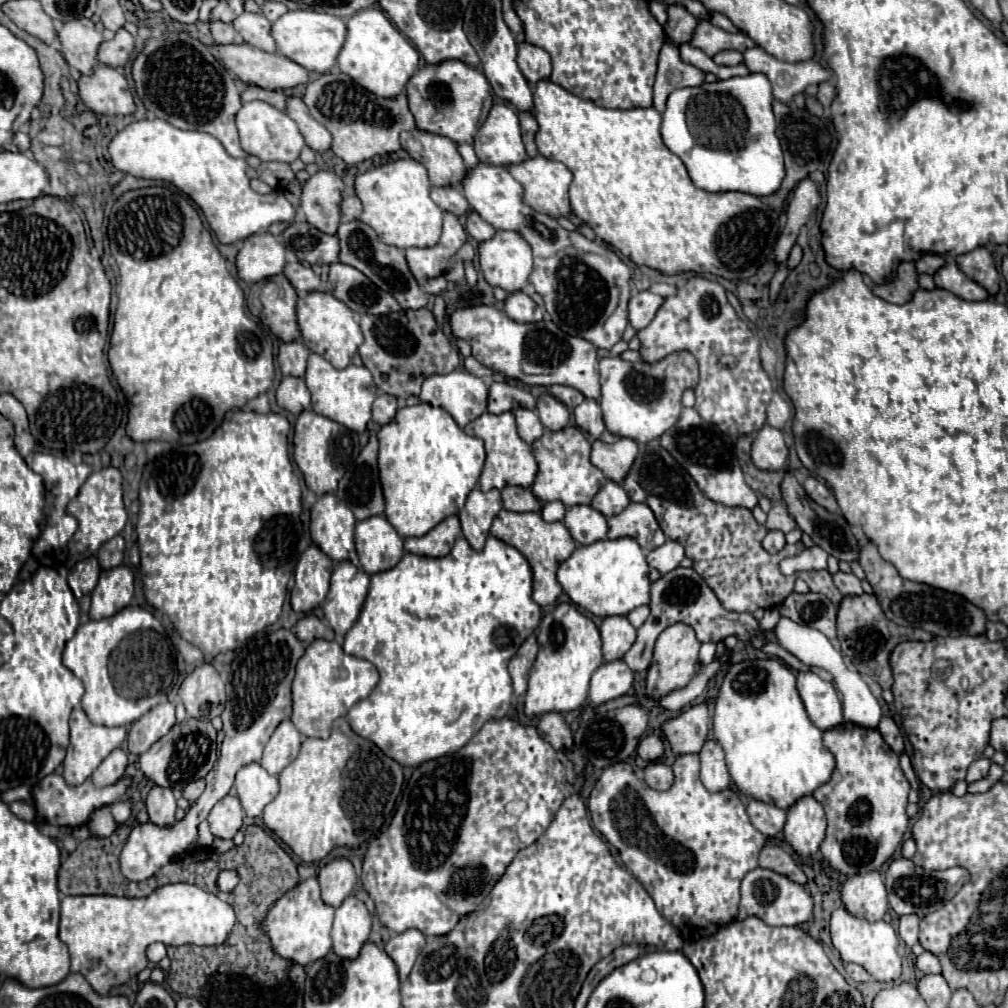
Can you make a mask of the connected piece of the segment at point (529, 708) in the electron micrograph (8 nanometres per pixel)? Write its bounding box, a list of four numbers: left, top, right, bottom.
[525,602,603,716]

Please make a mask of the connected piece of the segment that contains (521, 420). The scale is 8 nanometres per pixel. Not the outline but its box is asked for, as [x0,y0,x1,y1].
[513,408,543,444]

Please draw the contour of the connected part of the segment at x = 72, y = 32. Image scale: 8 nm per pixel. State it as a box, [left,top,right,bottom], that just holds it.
[57,18,103,74]

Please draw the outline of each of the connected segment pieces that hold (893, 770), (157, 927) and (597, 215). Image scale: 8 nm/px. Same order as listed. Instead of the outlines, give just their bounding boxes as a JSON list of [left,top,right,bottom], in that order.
[[813,722,911,876],[59,884,235,996],[533,80,779,280]]

